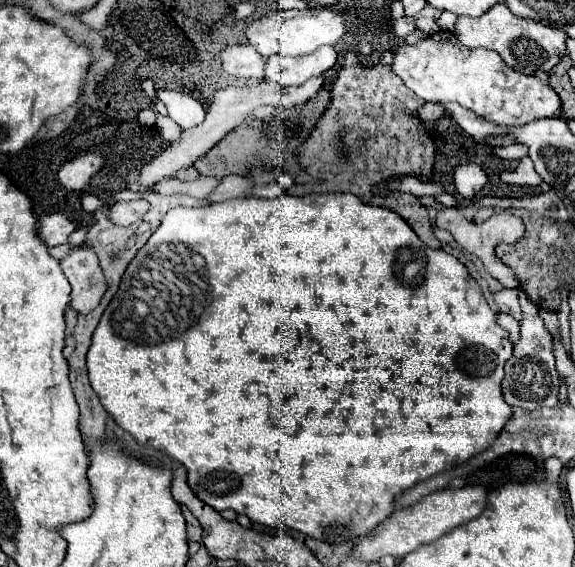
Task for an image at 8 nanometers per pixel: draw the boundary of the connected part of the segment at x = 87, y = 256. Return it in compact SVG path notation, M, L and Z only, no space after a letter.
M80 245L72 249L70 255L60 261L60 265L72 285L70 307L78 313L90 313L90 309L96 309L106 293L106 279L94 251Z

